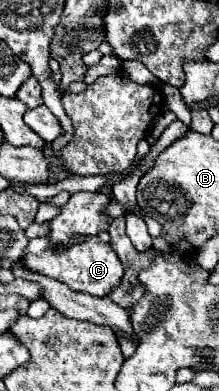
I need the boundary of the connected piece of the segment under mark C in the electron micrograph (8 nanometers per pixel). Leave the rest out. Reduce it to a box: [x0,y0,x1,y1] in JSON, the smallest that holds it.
[21,237,123,297]

